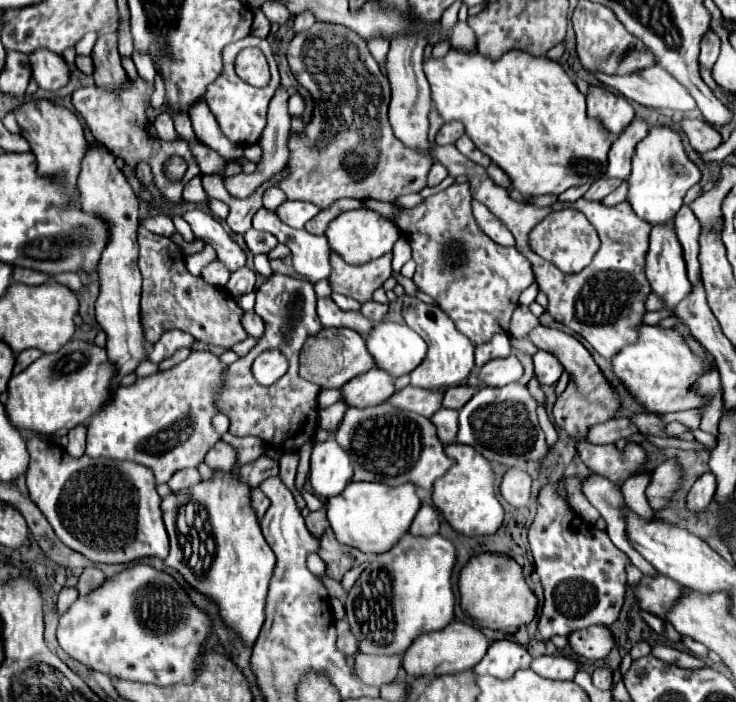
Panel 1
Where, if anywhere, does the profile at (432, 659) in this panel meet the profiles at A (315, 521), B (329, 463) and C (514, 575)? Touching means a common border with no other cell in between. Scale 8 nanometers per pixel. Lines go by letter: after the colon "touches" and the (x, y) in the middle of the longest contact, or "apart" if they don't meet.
A: apart
B: apart
C: touches (475, 625)

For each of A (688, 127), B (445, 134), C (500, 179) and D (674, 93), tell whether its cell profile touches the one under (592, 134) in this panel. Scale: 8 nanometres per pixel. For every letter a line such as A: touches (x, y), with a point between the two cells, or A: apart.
A: apart
B: touches (458, 121)
C: touches (504, 171)
D: apart

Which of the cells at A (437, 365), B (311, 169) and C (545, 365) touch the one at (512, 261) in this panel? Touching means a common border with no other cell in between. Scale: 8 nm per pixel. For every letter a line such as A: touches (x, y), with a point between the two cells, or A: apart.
A: touches (455, 325)
B: touches (378, 200)
C: apart

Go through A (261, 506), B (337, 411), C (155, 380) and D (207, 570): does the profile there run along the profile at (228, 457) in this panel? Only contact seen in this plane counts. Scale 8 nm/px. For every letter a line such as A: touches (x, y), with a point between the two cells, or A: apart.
A: apart
B: apart
C: touches (210, 448)
D: touches (223, 469)

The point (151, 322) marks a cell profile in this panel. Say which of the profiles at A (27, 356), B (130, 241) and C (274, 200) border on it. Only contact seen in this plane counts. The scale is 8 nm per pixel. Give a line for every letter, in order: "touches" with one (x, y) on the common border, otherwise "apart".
A: apart
B: touches (141, 287)
C: apart

